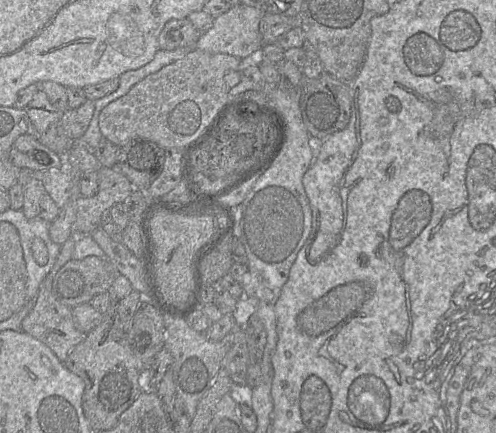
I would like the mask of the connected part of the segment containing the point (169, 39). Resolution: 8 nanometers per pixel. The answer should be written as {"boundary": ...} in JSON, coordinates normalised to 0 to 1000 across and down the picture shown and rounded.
{"boundary":[[[379,42],[341,46],[321,81],[321,113],[349,115],[361,109],[391,109],[405,74]]]}

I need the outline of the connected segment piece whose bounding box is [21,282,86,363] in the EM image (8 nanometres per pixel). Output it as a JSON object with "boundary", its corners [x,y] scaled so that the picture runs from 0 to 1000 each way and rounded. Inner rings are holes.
{"boundary":[[[87,651],[58,723],[44,741],[42,762],[95,797],[123,836],[173,769],[161,764],[147,741],[143,711],[123,702]]]}

